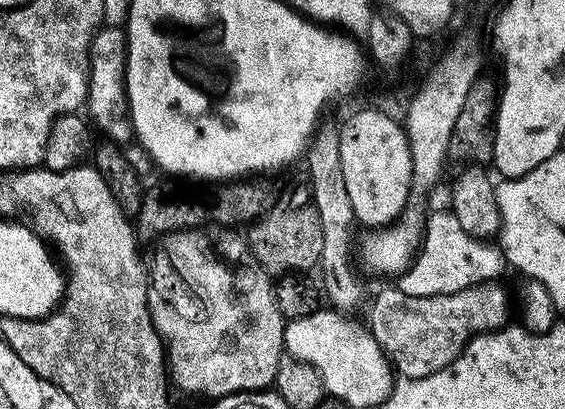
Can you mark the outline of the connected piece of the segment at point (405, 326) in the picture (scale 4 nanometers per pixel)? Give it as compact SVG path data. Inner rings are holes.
M496 281L473 283L449 295L407 295L399 289L384 291L368 311L368 323L372 326L369 327L370 334L378 346L384 348L399 374L401 371L401 376L421 379L457 359L473 335L499 329L509 322L510 295L508 297L498 284ZM404 351L408 355L416 354L420 363L411 367Z

